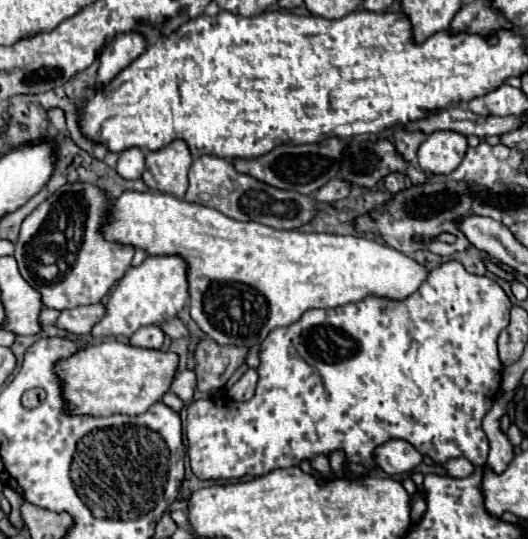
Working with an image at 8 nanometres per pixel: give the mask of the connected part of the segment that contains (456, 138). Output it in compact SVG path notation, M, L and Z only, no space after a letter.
M436 131L418 149L418 165L434 175L452 173L466 153L466 137L456 131Z

